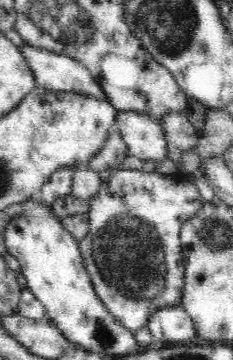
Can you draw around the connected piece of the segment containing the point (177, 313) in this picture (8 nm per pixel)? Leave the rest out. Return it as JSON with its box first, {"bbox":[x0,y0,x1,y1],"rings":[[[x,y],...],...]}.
{"bbox":[146,303,197,344],"rings":[[[181,303],[152,312],[148,316],[146,327],[152,334],[154,344],[160,344],[164,341],[173,341],[179,344],[195,341],[197,337],[194,322],[187,311],[183,309]]]}

